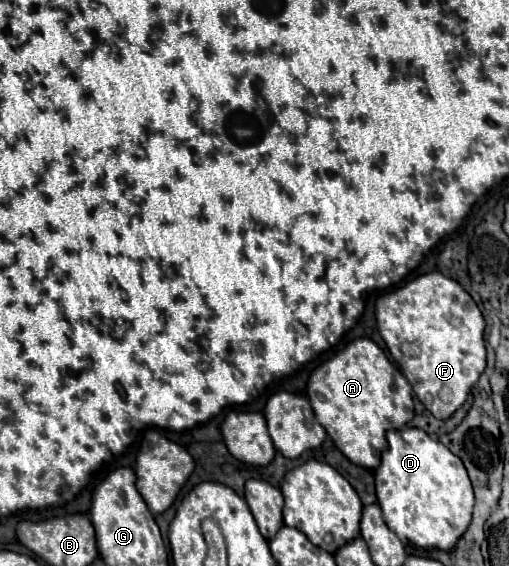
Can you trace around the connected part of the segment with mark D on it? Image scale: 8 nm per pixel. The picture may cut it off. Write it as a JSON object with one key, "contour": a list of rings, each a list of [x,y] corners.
{"contour":[[[404,426],[400,430],[390,430],[386,434],[386,440],[388,448],[382,452],[382,464],[374,472],[378,506],[384,512],[386,526],[396,532],[404,544],[414,544],[424,550],[452,550],[458,538],[466,532],[474,508],[474,492],[462,460],[454,456],[444,444],[432,440],[424,430],[418,428]]]}

